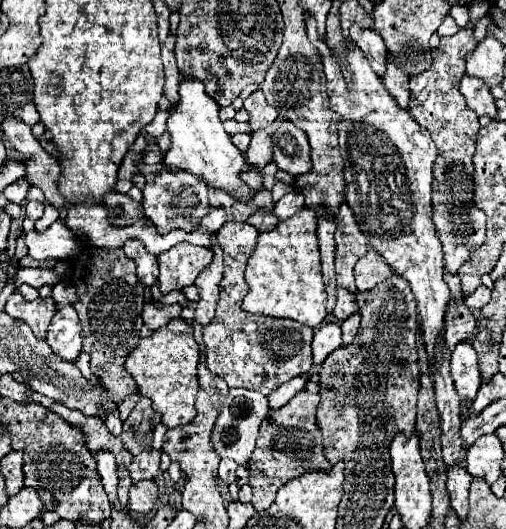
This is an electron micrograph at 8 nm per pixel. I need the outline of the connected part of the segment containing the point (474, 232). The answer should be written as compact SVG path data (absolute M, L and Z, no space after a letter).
M468 23L456 35L440 39L440 47L432 51L432 67L428 73L410 79L410 113L420 123L420 127L428 129L432 141L440 149L434 163L434 225L438 229L438 237L444 245L444 265L448 273L458 273L460 265L470 257L470 253L486 239L486 215L474 205L470 205L470 175L474 173L472 157L476 149L476 135L480 129L478 115L468 109L462 93L458 91L458 81L464 75L464 57L474 51L478 41L474 39L474 29Z

